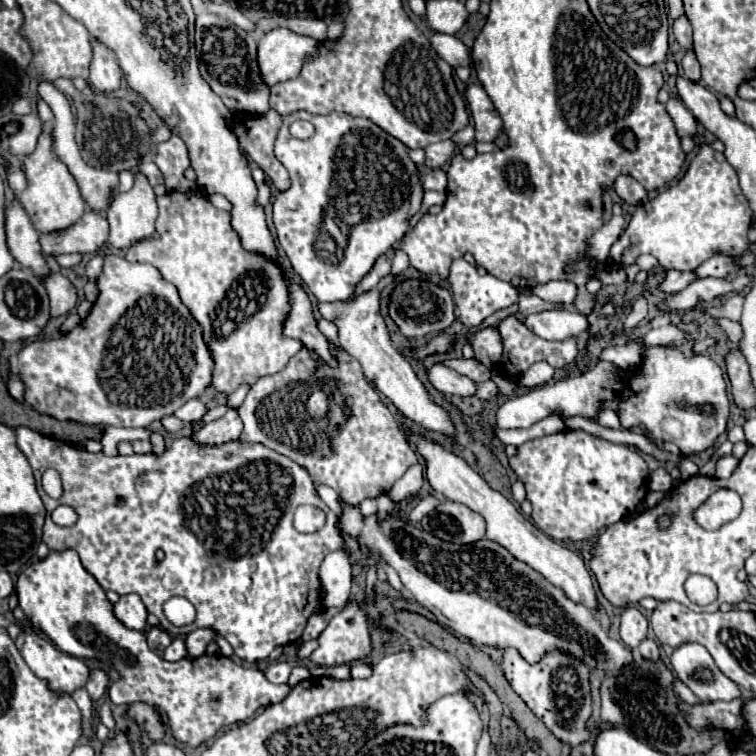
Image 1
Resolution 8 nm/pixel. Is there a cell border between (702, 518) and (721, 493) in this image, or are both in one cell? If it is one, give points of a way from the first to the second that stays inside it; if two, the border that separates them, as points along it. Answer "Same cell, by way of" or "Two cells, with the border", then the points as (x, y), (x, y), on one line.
Same cell, by way of (709, 506)

